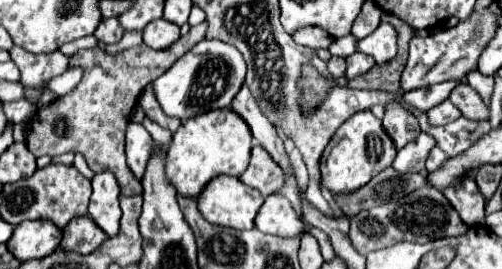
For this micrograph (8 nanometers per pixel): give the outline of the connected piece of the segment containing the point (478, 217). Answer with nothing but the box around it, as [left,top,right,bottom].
[443,175,485,225]

